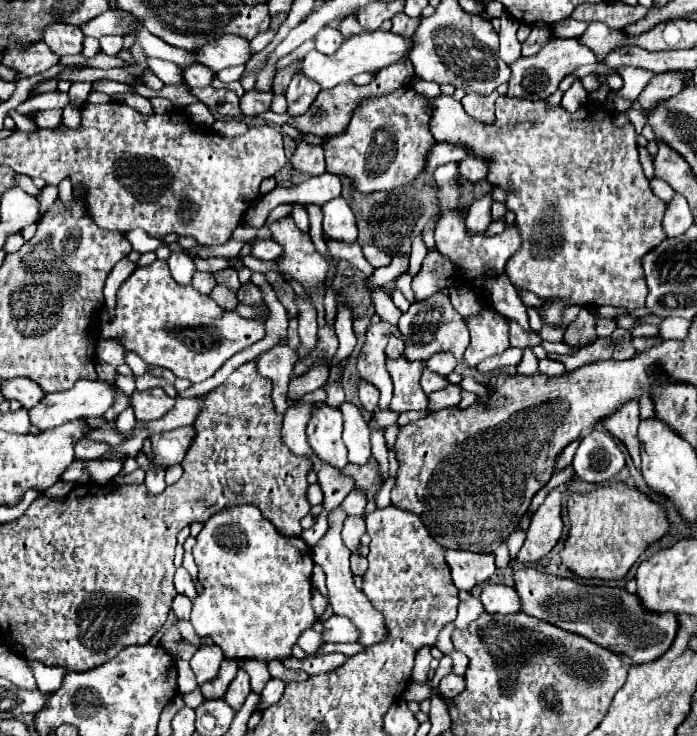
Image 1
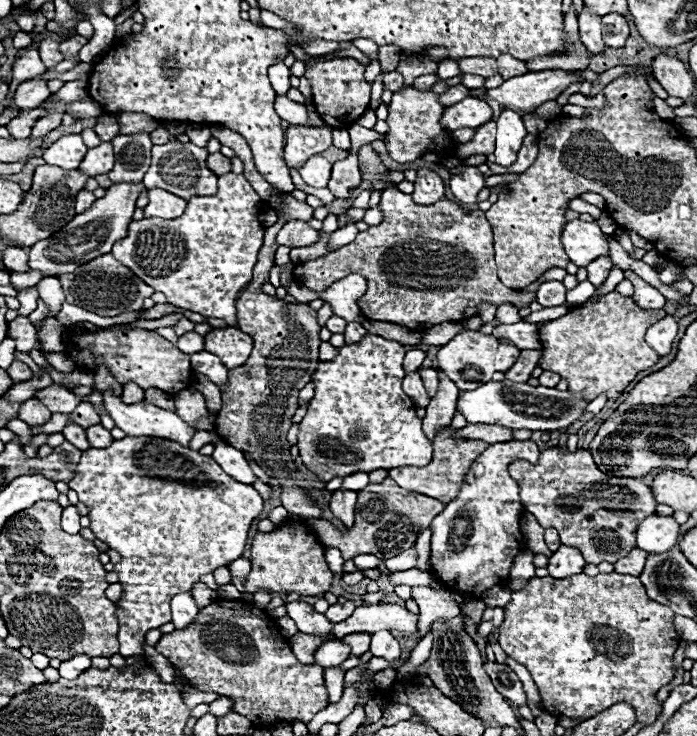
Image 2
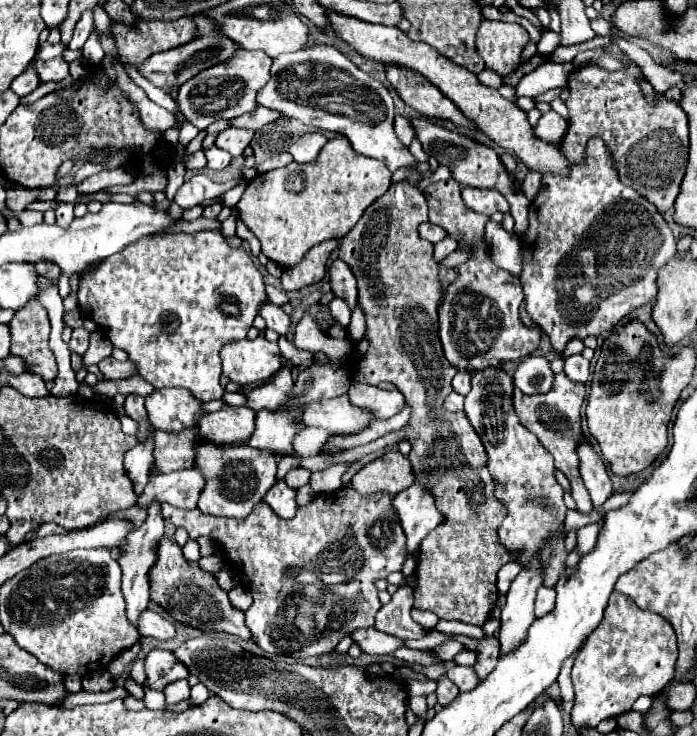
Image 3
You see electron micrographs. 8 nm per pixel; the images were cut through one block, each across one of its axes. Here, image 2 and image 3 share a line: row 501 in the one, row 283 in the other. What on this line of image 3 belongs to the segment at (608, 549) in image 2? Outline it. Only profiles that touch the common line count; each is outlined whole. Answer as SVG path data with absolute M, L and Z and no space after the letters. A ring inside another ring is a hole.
M600 138L588 142L588 158L580 166L572 166L570 176L544 174L538 196L528 210L528 230L520 238L524 304L528 316L550 336L556 352L564 350L570 338L600 336L616 326L634 308L654 300L656 270L676 254L676 238L662 214L646 198L618 180L612 158Z

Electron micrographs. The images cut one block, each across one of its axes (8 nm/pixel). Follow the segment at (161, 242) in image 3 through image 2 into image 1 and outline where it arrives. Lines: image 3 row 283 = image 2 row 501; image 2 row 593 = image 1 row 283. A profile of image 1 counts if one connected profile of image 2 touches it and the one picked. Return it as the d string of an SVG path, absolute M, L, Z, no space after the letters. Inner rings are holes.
M156 260L144 268L138 266L130 274L130 278L120 286L116 294L116 318L112 324L102 328L102 336L116 338L126 350L136 352L146 364L164 366L170 368L178 378L190 378L192 382L202 382L210 378L228 358L262 340L264 326L260 326L260 322L242 318L236 310L226 310L218 306L210 296L200 294L192 284L184 286L174 282L168 264L164 260Z

